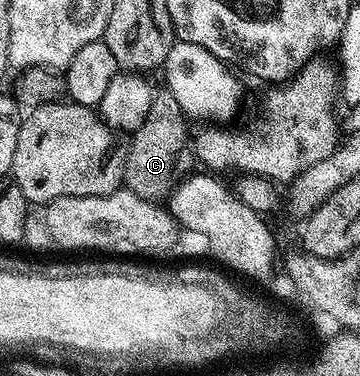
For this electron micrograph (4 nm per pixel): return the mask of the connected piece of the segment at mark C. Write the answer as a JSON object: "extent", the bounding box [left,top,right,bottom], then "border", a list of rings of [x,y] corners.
{"extent":[123,91,197,201],"border":[[[152,91],[149,114],[145,114],[145,122],[141,122],[139,129],[130,137],[131,144],[129,140],[126,145],[127,157],[123,171],[126,191],[146,200],[158,201],[166,197],[192,171],[191,163],[194,165],[197,159],[192,137],[189,134],[187,137],[187,124],[188,117],[184,116],[181,106],[177,106],[177,98],[173,98],[171,92]]]}

